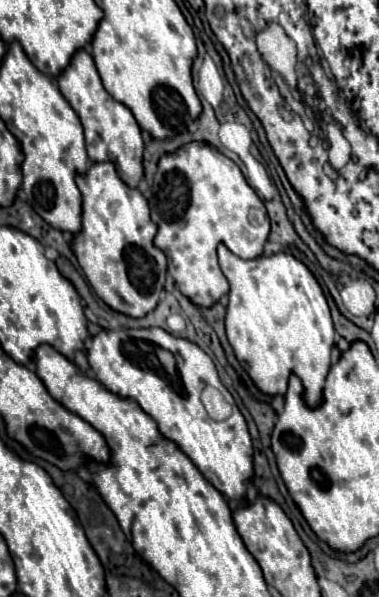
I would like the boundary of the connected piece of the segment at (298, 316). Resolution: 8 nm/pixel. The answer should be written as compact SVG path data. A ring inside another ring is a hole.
M218 245L218 257L220 257L220 269L230 283L230 293L228 293L230 301L226 309L225 329L238 363L250 375L254 385L264 395L270 397L284 395L288 387L288 377L290 373L294 373L304 385L302 397L306 405L318 407L322 403L324 379L330 369L330 351L334 345L334 325L332 325L330 309L318 281L306 269L306 265L302 265L298 259L286 253L276 253L272 257L262 255L244 261L236 257L232 251L228 251L226 245Z

